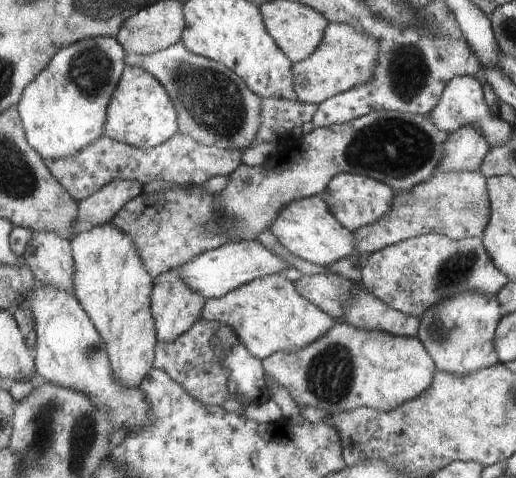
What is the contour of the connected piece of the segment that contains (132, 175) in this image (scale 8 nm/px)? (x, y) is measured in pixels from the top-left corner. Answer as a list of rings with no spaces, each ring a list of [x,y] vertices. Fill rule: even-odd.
[[[181,132],[177,133],[175,137],[170,138],[167,142],[154,146],[152,149],[140,149],[126,145],[105,135],[100,140],[97,140],[95,144],[80,150],[80,153],[77,153],[75,157],[56,161],[44,159],[44,161],[53,173],[53,176],[65,187],[65,190],[68,190],[68,193],[73,195],[74,199],[84,201],[86,198],[91,197],[94,192],[113,181],[132,180],[142,182],[143,185],[151,184],[151,182],[175,182],[176,185],[195,186],[197,184],[205,184],[213,176],[229,177],[230,174],[233,174],[244,164],[242,161],[244,152],[245,150],[225,150],[215,145],[205,146]]]

